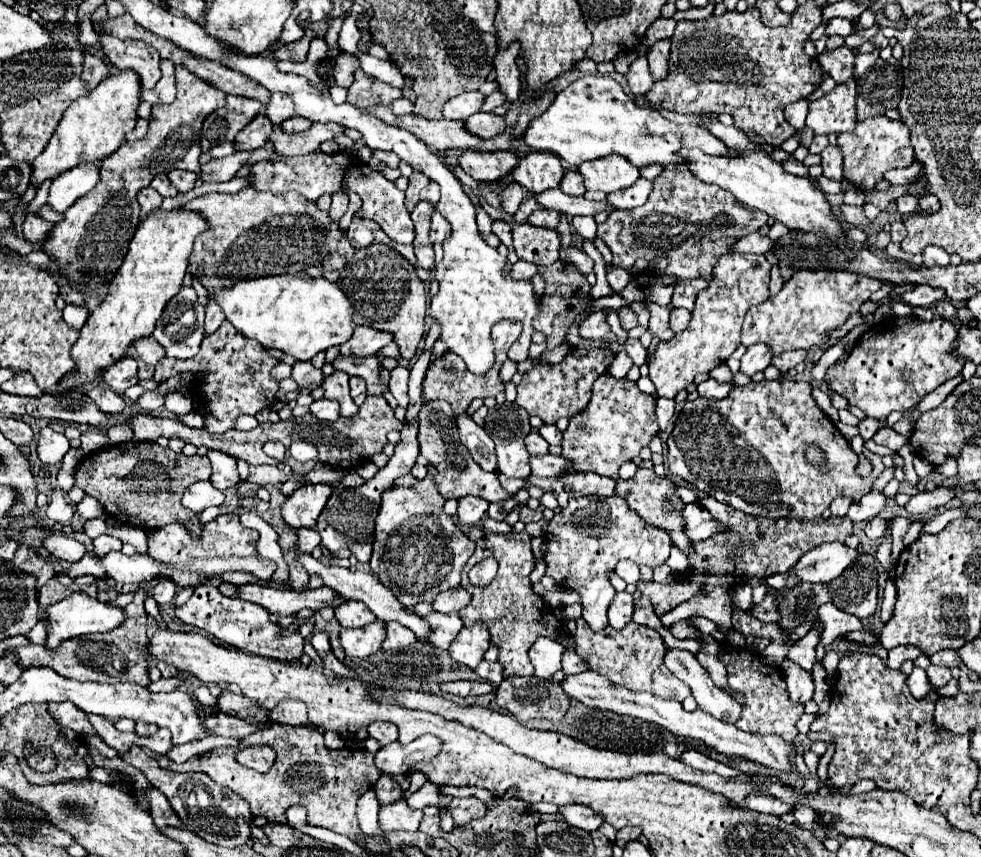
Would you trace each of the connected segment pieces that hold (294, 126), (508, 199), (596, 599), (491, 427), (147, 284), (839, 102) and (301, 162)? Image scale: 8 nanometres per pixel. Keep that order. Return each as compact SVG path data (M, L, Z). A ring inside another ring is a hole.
M291 117L291 119L283 121L283 131L287 131L287 133L301 133L309 127L311 127L311 121L307 121L303 117Z
M511 183L511 185L507 185L507 187L501 191L499 197L501 197L501 209L503 209L505 213L513 215L513 213L517 211L521 199L523 199L523 191L521 191L521 187L519 187L517 183Z
M579 497L569 499L567 507L557 513L545 531L545 563L547 575L553 577L561 587L573 589L581 595L583 619L587 625L599 633L609 625L607 609L615 597L615 587L609 581L609 573L615 571L615 565L621 559L631 559L637 565L659 567L667 561L671 539L665 531L645 523L641 517L635 517L635 511L623 501L623 497ZM577 525L603 525L601 537L589 537L579 531Z
M503 403L489 409L485 431L497 445L497 467L507 477L527 479L529 453L525 449L525 435L531 431L529 415L517 403Z
M177 209L167 213L151 213L139 223L127 257L119 267L119 273L115 273L113 281L109 283L107 297L87 317L87 323L79 331L79 339L71 349L75 367L71 373L61 377L61 389L73 389L85 383L93 383L99 377L101 369L127 355L129 345L153 333L165 305L179 293L183 285L187 259L193 251L193 241L205 229L207 223L201 215L181 213Z
M855 81L837 85L831 93L817 101L809 101L809 113L805 125L815 135L851 133L855 129Z
M311 153L305 157L289 157L289 159L267 159L251 165L249 173L249 187L259 191L271 191L271 193L285 193L285 191L297 191L309 201L317 201L321 195L335 195L335 193L349 193L355 191L363 199L363 211L359 213L363 219L377 221L389 239L395 243L413 243L413 221L407 215L407 209L403 205L405 195L383 177L383 173L373 171L367 163L361 163L357 157L349 153Z

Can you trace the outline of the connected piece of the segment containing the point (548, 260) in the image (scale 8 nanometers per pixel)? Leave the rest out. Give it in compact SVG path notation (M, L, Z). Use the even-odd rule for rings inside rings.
M515 223L511 233L515 253L521 261L529 261L535 265L551 265L559 261L559 235L553 229Z

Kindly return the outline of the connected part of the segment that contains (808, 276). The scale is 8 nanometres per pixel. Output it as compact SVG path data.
M797 271L775 297L747 311L741 343L745 347L757 341L767 343L775 355L827 343L829 339L825 333L845 323L851 313L859 311L861 303L865 303L871 293L881 289L881 285L883 281L879 279L845 271Z

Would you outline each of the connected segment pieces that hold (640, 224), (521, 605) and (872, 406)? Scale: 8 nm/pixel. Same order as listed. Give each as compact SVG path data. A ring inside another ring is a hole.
M667 165L653 183L653 191L643 207L629 209L625 215L613 211L605 223L597 227L597 235L607 243L613 253L613 267L631 271L633 263L641 257L653 261L655 257L665 255L669 265L665 271L651 271L649 281L637 281L639 287L649 287L653 281L671 285L673 279L705 279L711 281L711 269L719 257L731 253L733 245L749 233L759 231L767 223L765 213L753 213L743 207L729 191L719 189L717 185L699 181L687 165ZM687 223L695 229L687 229ZM669 277L669 279L655 279Z
M483 529L483 538L476 542L475 552L469 557L469 561L461 573L461 577L463 577L461 587L467 589L467 593L471 593L471 603L465 609L461 609L457 615L463 619L465 627L471 627L475 623L487 625L489 635L491 635L489 643L499 647L499 663L503 665L503 679L517 677L517 675L533 675L533 665L529 661L527 651L537 641L537 637L549 637L549 639L559 641L567 649L575 649L575 641L567 633L565 623L561 623L561 619L557 619L557 615L543 601L543 597L533 593L533 583L529 581L529 573L533 571L533 567L535 567L535 557L531 551L531 537L527 535L527 531L509 531L509 533L501 535L501 533ZM501 537L505 539L502 540L505 544L506 541L509 543L501 545ZM490 556L495 557L499 563L497 577L487 587L473 587L467 577L469 569L475 563Z
M889 315L857 339L843 363L827 369L825 381L829 389L843 395L849 405L859 407L873 419L887 419L891 411L907 411L927 393L961 373L963 357L955 359L951 355L955 337L957 327L951 321L933 319L925 323L915 317Z

